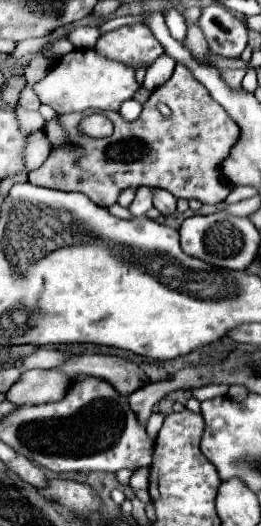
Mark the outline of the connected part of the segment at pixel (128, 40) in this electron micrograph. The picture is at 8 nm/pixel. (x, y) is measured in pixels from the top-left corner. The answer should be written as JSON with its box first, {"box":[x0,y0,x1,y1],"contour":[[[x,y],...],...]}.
{"box":[96,24,164,68],"contour":[[[132,24],[132,26],[122,26],[114,32],[104,34],[96,50],[100,56],[118,60],[130,68],[148,68],[158,56],[164,54],[162,44],[150,34],[150,28],[146,24]]]}

